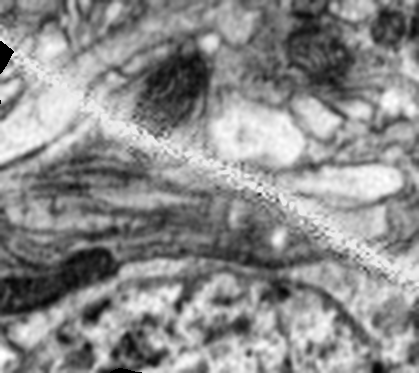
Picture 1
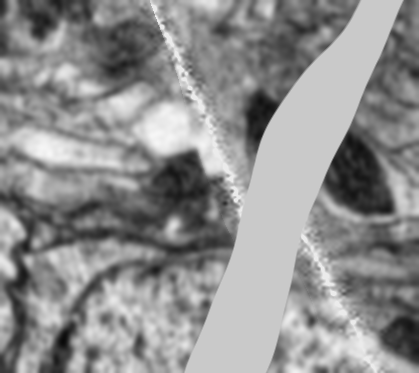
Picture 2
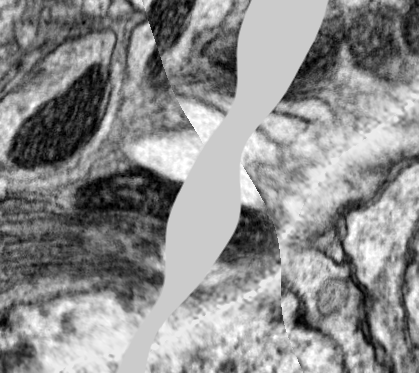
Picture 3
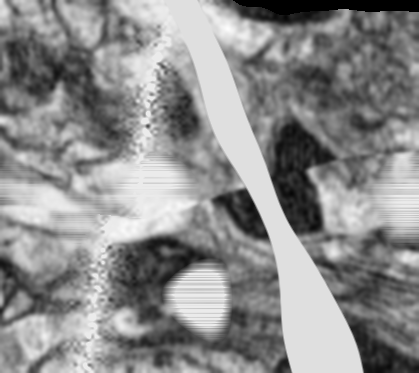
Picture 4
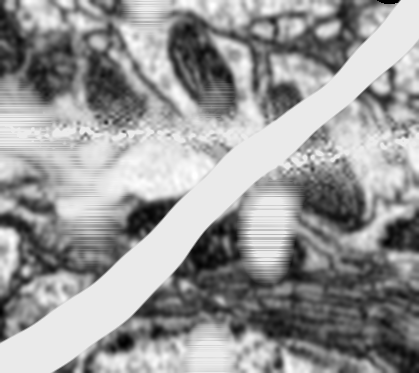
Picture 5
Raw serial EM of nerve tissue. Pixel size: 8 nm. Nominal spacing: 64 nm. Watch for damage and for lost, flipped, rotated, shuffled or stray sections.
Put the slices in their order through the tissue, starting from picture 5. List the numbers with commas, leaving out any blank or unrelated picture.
5, 3, 4, 2, 1

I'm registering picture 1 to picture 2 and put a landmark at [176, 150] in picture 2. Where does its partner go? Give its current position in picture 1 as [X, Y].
[268, 162]

